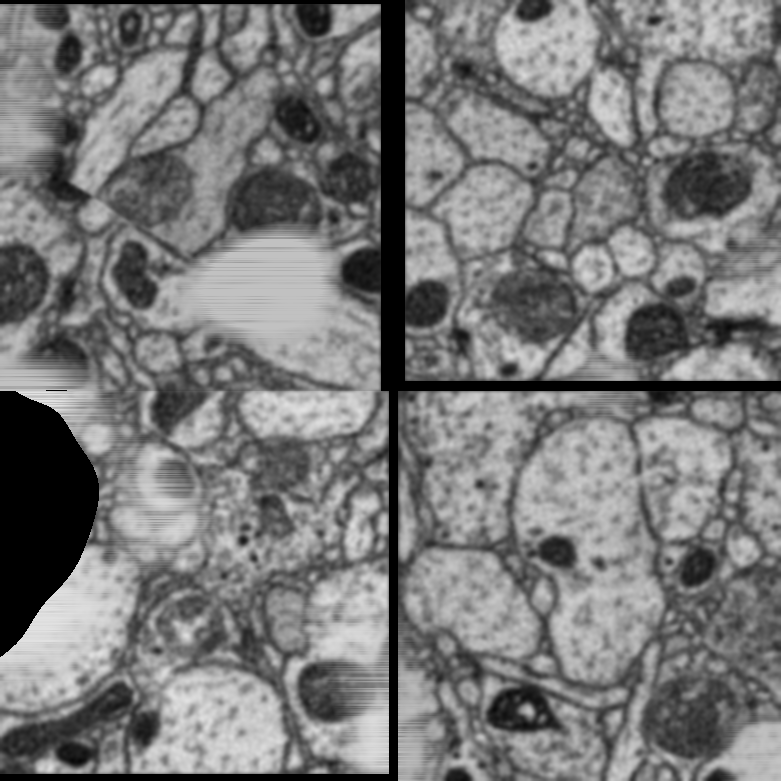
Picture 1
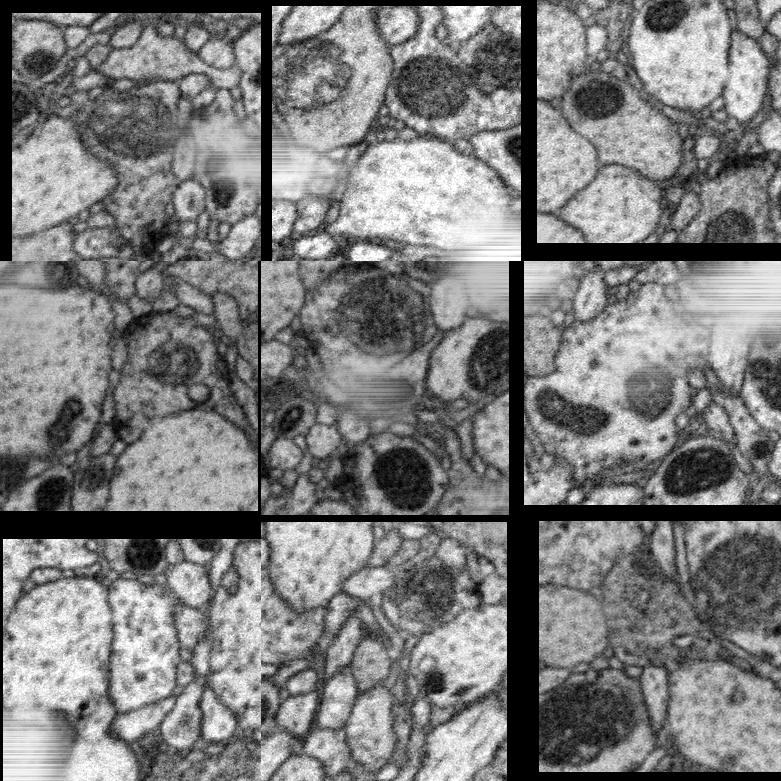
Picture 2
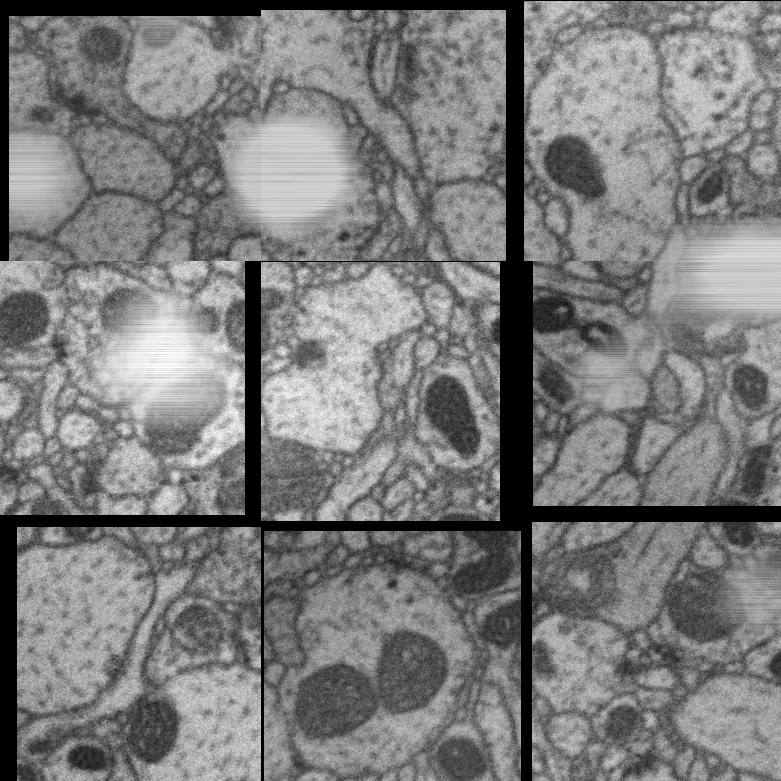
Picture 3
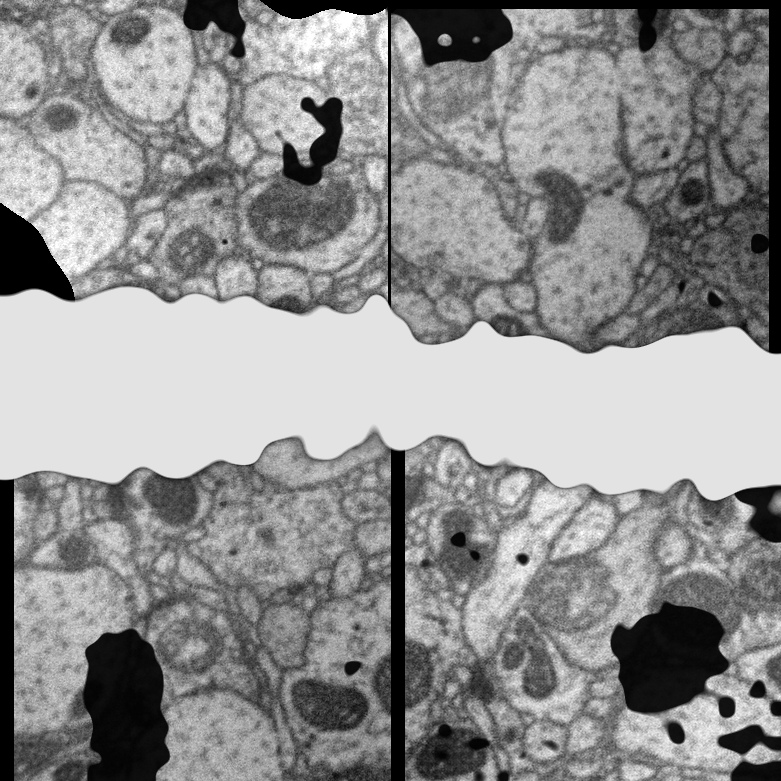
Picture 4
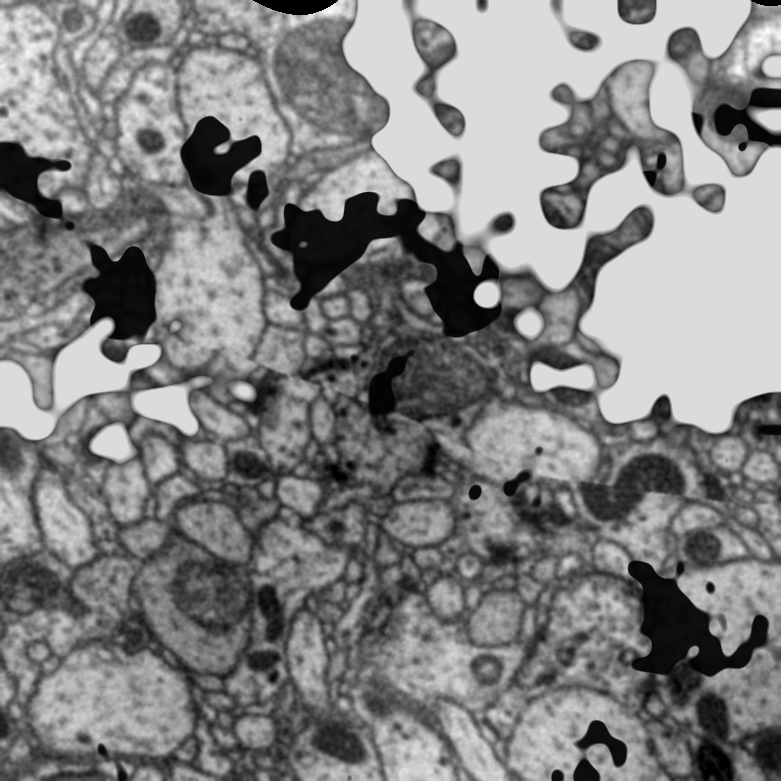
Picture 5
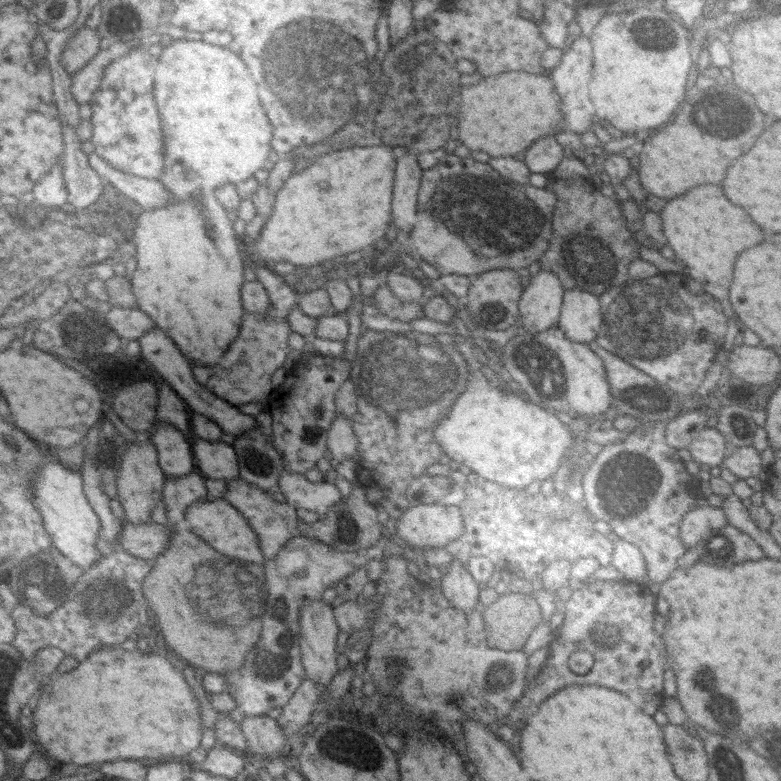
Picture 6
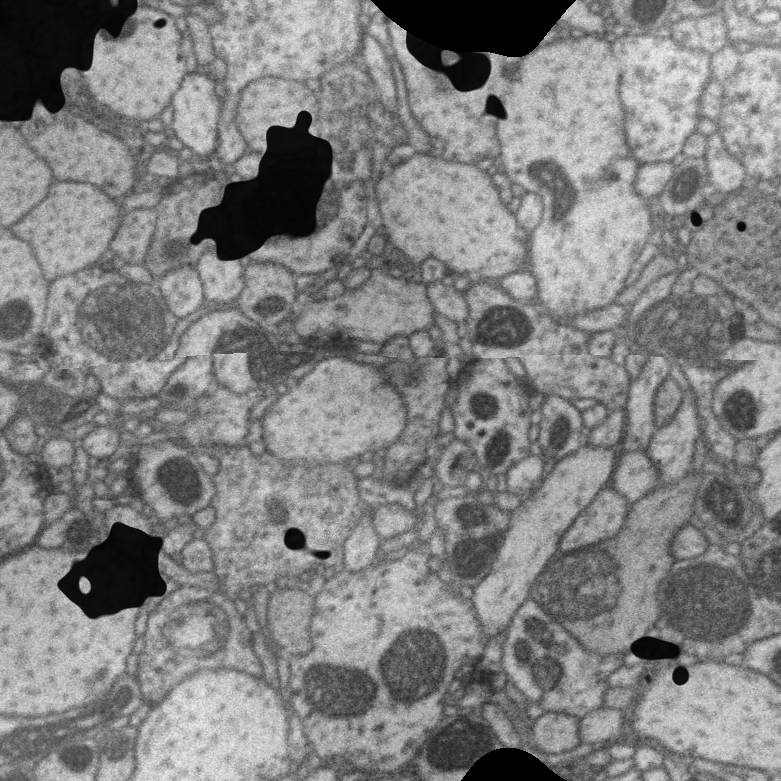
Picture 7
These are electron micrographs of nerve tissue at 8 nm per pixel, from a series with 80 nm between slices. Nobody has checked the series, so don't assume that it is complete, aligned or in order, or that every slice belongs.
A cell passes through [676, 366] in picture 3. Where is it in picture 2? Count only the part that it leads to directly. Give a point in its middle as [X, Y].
[371, 740]

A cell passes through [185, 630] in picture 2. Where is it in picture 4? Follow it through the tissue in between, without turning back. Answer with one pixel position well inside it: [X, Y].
[708, 101]

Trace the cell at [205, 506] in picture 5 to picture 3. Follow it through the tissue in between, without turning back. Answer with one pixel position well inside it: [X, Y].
[619, 495]

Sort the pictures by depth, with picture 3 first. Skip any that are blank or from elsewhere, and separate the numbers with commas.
3, 1, 7, 4, 2, 6, 5

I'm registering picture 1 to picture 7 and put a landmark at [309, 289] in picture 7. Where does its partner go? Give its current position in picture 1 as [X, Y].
[720, 272]

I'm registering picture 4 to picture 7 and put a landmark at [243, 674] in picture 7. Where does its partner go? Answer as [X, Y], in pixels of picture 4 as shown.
[238, 689]

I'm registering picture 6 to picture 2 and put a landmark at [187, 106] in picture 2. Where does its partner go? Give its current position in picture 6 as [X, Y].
[344, 354]

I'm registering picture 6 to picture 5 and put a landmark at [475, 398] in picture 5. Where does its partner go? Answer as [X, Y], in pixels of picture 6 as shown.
[458, 394]

